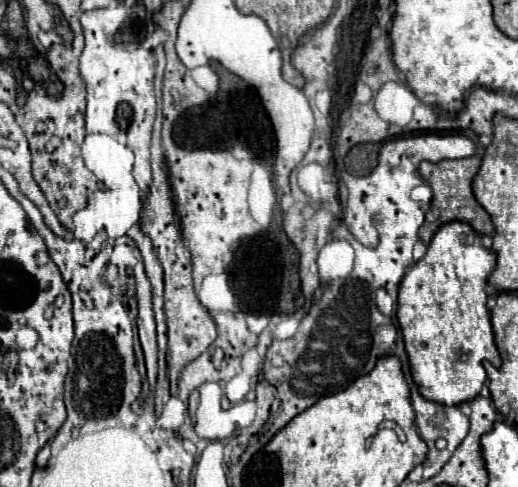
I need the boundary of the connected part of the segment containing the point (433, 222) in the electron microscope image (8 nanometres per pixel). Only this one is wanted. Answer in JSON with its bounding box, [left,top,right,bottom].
[418,154,494,246]

